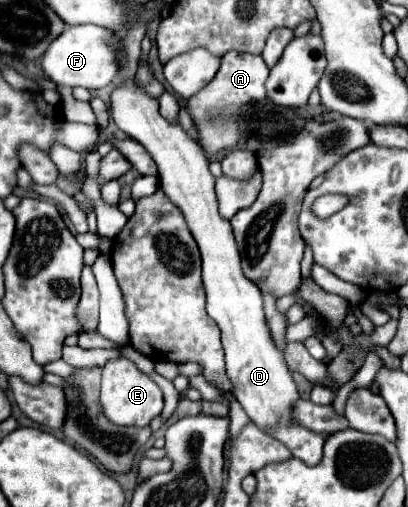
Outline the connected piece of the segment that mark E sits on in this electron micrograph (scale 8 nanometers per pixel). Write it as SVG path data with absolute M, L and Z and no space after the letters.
M124 356L108 360L102 368L102 394L100 402L108 420L120 426L146 426L150 420L162 412L164 398L160 386L144 372L136 368L136 364Z

